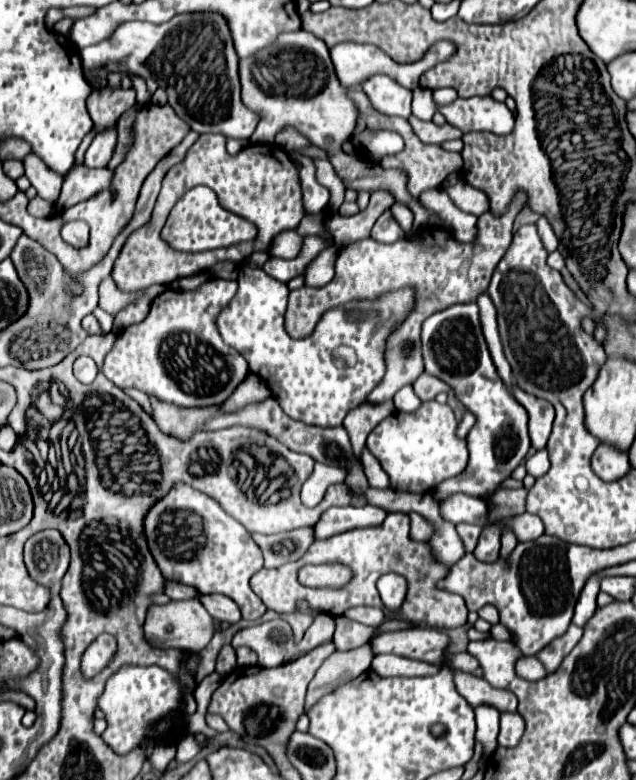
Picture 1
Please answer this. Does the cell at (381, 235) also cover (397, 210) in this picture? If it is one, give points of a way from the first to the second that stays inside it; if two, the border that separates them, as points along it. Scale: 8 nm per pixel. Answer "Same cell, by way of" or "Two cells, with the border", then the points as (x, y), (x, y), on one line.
Two cells, with the border (390, 208), (392, 215), (394, 216), (394, 219), (398, 221), (400, 227), (402, 227), (407, 236)

